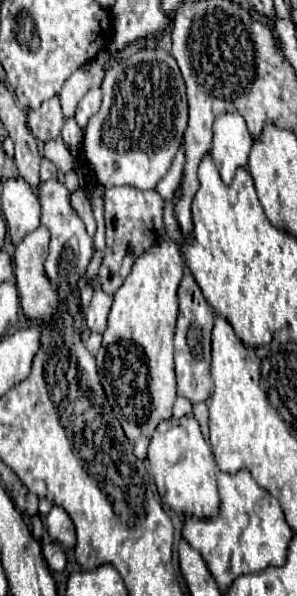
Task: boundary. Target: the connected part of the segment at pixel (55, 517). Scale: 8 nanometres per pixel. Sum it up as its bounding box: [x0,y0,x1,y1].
[44,506,76,550]

